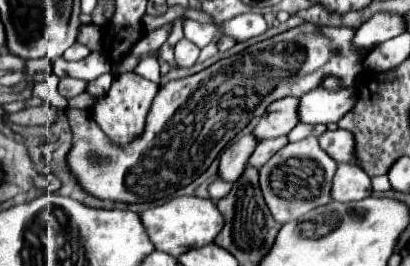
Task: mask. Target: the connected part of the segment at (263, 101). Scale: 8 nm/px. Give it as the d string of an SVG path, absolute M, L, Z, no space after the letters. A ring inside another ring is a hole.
M306 23L250 45L246 49L246 63L244 53L238 53L196 75L168 81L154 97L148 113L148 129L126 147L110 145L86 111L70 109L72 147L66 155L66 165L70 173L74 173L78 185L92 197L120 203L154 203L168 199L200 177L236 133L240 133L252 117L260 117L272 101L288 95L302 97L316 89L326 75L336 75L346 87L354 87L364 69L360 65L360 55L352 49L352 37L354 29L348 27L318 29ZM306 51L324 53L328 59L320 61L318 67L310 67ZM92 153L104 157L106 163L92 163Z

